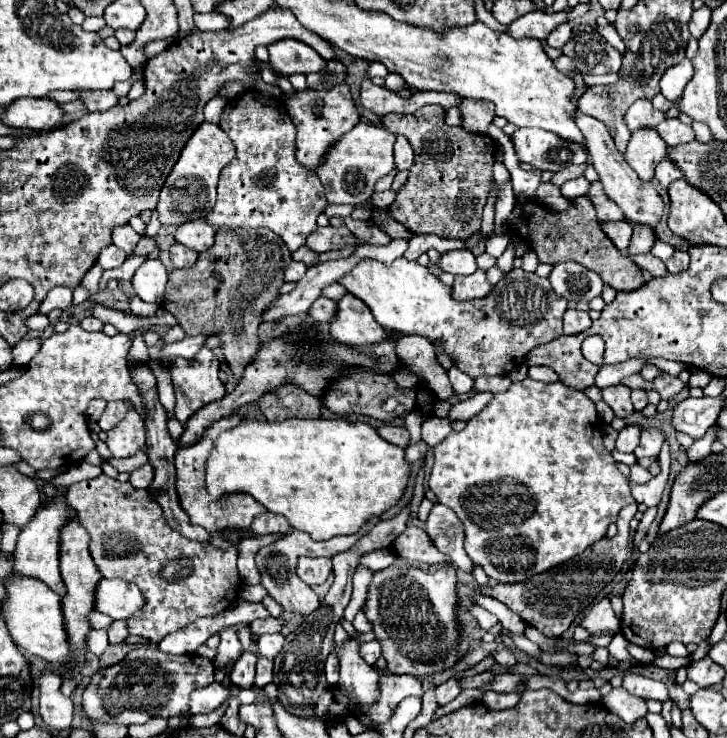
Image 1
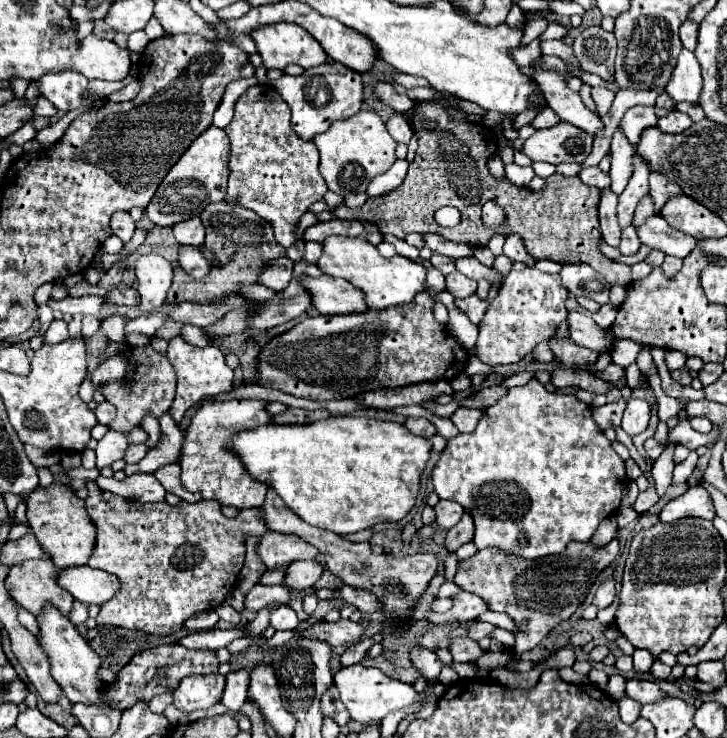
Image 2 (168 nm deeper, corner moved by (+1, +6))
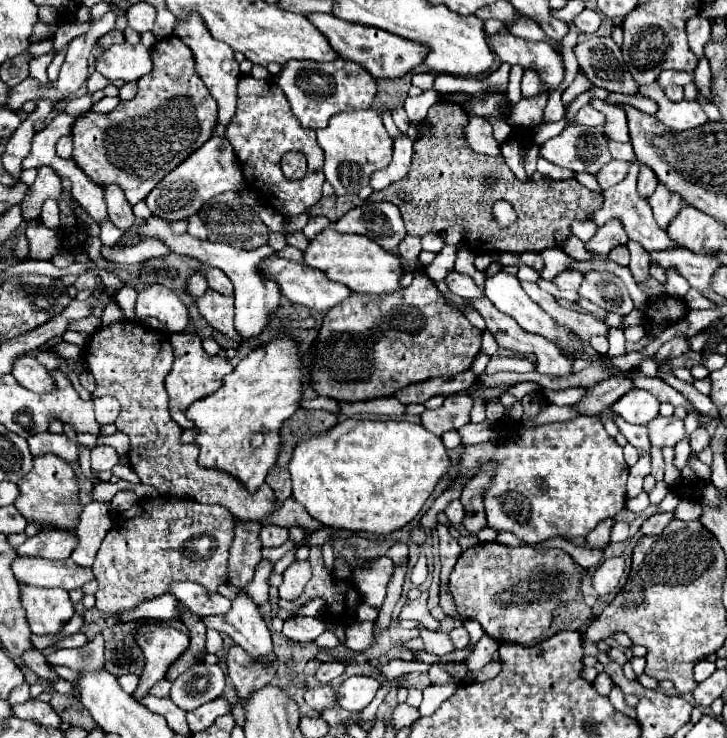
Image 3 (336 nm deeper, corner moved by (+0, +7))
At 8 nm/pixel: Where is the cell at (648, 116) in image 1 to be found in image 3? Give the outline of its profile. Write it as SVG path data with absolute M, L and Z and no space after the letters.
M591 97L589 103L605 115L605 135L607 135L607 139L627 143L629 141L629 129L627 129L625 111L617 105L607 105L597 97Z

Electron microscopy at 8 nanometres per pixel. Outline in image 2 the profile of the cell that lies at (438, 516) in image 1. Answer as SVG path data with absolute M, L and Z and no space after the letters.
M440 500L434 506L434 512L436 512L436 526L442 530L454 528L462 520L462 514L464 514L462 506L452 500Z

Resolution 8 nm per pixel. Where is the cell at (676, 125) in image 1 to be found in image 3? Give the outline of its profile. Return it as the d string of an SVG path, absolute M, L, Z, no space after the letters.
M657 81L641 87L641 95L647 95L659 103L659 111L655 117L661 123L665 123L671 131L685 131L685 129L701 127L707 123L707 115L705 115L701 103L687 101L687 99L677 101L677 103L669 101Z

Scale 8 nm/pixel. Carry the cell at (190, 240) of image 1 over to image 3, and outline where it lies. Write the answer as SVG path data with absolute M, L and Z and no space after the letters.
M193 215L189 217L189 229L187 229L189 235L197 237L197 239L207 239L207 229L203 225L203 221L199 219L199 215Z

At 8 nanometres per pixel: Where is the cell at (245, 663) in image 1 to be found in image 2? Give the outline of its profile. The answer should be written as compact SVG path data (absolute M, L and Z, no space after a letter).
M240 668L226 676L226 690L222 694L222 704L228 706L232 712L240 710L246 702L246 688L250 684L250 672L252 668Z

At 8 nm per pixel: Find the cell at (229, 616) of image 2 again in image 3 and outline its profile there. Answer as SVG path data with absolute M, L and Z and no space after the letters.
M179 581L169 585L171 595L175 595L179 601L183 601L193 613L205 617L205 615L223 615L231 609L231 601L225 599L219 593L207 591L199 583L191 581Z

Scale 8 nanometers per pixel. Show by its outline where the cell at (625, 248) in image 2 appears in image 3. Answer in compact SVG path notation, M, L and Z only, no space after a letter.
M629 241L627 247L629 247L629 251L631 251L631 265L629 265L629 269L631 269L631 273L633 273L633 279L635 279L637 285L639 285L639 283L645 283L645 281L649 279L651 257L649 257L649 253L647 253L639 243L635 243L635 241Z

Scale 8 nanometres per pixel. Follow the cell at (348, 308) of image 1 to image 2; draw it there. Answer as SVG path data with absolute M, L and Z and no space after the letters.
M320 276L320 278L304 278L304 284L312 292L314 308L324 316L346 316L346 314L362 314L366 312L366 300L358 288L354 288L346 280Z

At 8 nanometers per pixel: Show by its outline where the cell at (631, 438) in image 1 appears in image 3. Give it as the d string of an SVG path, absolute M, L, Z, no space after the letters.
M633 387L621 399L617 399L609 407L609 411L623 417L627 423L647 425L651 419L655 419L659 415L659 405L661 405L661 401L655 399L651 393Z

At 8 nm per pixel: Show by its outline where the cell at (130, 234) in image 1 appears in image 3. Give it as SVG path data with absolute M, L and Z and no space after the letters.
M111 185L111 187L105 187L105 203L107 203L107 215L109 219L115 223L115 227L119 227L121 231L129 231L135 223L135 217L133 217L133 211L131 211L131 205L127 205L127 199L123 195L123 191L119 189L119 185Z

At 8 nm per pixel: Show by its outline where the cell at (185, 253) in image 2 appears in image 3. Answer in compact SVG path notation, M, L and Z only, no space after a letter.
M201 265L201 271L207 273L207 283L213 291L217 291L221 295L233 295L233 285L229 283L227 275L223 275L223 271L219 271L215 267L207 267L207 265Z

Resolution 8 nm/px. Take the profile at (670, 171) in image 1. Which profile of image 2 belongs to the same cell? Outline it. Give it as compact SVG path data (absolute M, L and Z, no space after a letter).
M652 172L650 174L650 196L654 198L654 204L656 204L656 212L660 212L660 208L664 206L664 202L670 198L670 196L676 196L676 194L682 194L682 190L678 188L676 182L668 180L664 172Z

